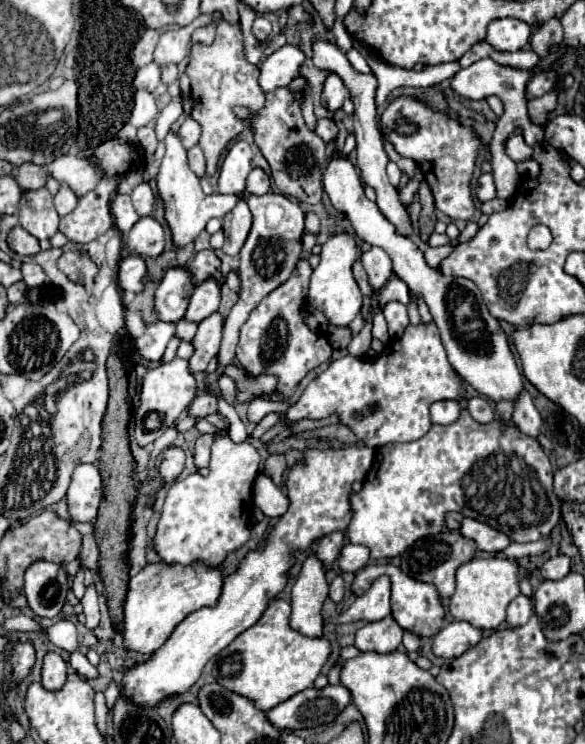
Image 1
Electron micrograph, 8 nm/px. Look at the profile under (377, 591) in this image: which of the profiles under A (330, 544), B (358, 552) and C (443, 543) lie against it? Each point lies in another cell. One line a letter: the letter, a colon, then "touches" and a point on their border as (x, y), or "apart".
A: apart
B: apart
C: apart

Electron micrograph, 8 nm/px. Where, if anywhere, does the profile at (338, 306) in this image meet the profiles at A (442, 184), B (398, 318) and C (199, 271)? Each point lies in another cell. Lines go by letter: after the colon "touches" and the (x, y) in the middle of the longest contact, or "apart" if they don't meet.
A: apart
B: apart
C: apart

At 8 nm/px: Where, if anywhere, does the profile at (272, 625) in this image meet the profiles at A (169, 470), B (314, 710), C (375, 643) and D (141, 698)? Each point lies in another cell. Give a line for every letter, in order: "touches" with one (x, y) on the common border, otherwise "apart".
A: apart
B: touches (288, 698)
C: apart
D: touches (249, 627)

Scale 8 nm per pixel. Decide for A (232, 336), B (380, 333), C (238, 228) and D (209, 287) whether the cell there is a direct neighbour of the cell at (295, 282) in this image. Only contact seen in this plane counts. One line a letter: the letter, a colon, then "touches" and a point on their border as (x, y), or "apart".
A: touches (261, 301)
B: apart
C: apart
D: apart

